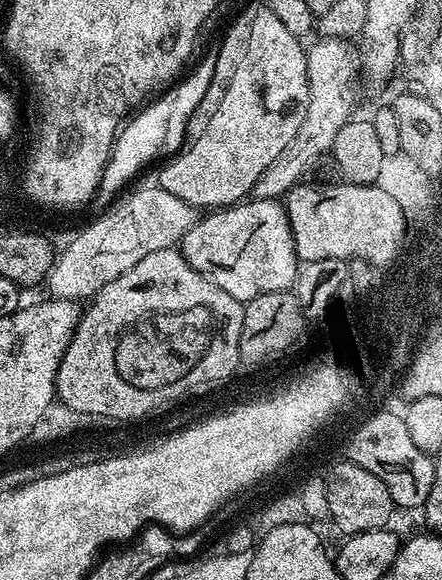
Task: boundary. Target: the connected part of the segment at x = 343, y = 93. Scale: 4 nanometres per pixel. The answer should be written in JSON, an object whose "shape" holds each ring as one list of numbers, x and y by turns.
{"shape":[[345,38,317,39,314,47,309,47,306,55,308,68,308,108,292,144,264,168,260,180,250,189,249,197,256,200,285,199,286,194,294,186,299,185,307,177,311,164,318,157,331,153,336,140,336,132,351,121,355,113,354,105,358,102,358,78,360,79,360,54,354,50]]}

